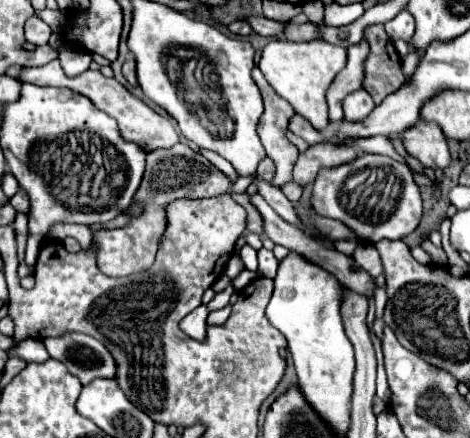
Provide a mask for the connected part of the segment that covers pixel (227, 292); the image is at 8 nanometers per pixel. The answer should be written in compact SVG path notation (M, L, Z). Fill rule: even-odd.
M230 283L225 290L216 294L214 298L207 304L209 312L221 309L229 304L230 297L232 296L234 291L235 288L232 283Z

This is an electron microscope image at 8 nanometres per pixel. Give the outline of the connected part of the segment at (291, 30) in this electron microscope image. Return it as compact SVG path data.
M308 22L308 24L286 24L282 36L286 40L292 40L292 42L314 40L314 38L318 38L318 26L312 22Z

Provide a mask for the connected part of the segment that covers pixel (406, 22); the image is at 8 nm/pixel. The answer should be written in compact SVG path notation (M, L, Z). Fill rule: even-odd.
M402 10L396 18L392 18L390 22L386 22L384 26L386 26L386 34L388 34L392 40L402 38L402 40L408 42L410 36L414 34L414 18L412 18L406 10Z

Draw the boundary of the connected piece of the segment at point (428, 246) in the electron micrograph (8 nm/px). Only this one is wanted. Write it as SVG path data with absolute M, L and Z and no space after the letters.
M426 240L422 244L422 248L431 256L431 261L434 265L442 267L447 265L448 258L442 247L436 247L430 240Z

